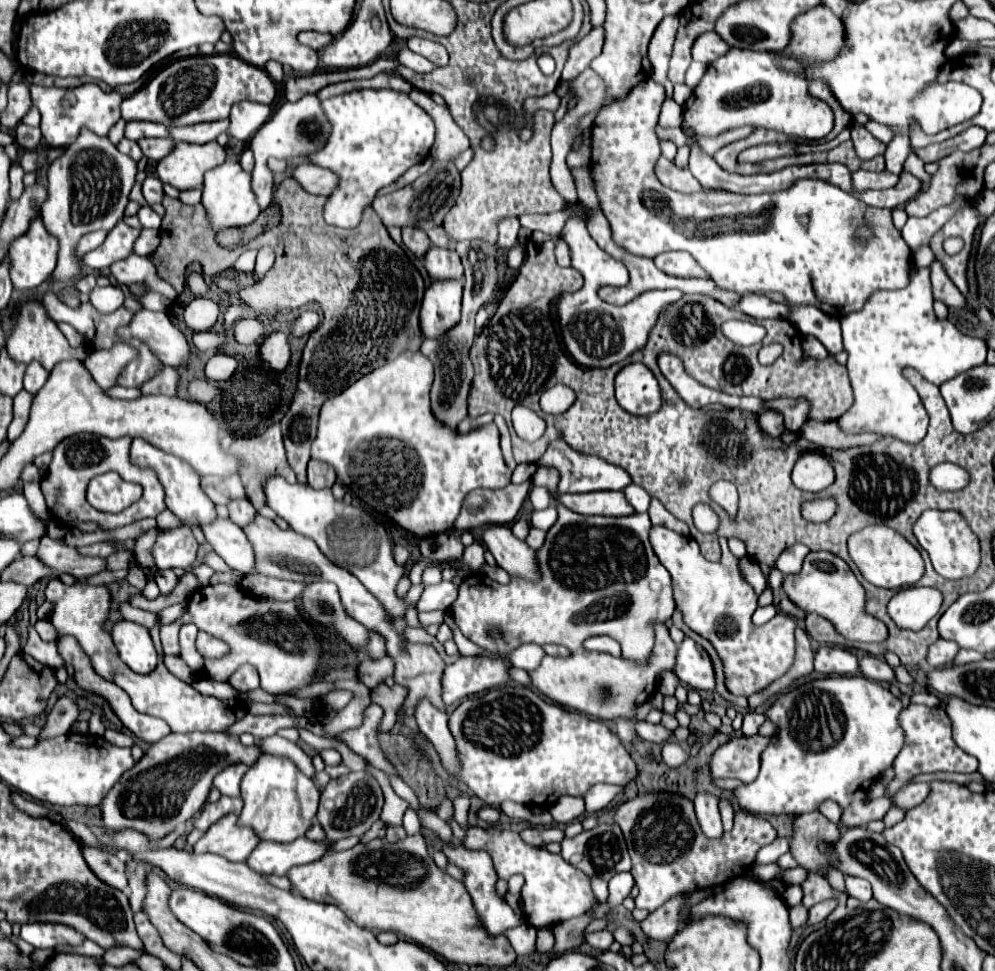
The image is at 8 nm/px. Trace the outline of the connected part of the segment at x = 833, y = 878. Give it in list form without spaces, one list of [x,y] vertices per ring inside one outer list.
[[[829,868],[824,871],[824,876],[836,891],[846,892],[844,876],[839,870]]]

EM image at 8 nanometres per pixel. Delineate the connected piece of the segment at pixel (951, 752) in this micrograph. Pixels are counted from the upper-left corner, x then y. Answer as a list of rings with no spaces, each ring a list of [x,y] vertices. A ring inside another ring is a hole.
[[[910,704],[900,712],[898,724],[904,730],[904,746],[902,746],[900,754],[894,758],[894,764],[892,764],[894,778],[886,786],[886,798],[890,798],[894,792],[898,792],[902,786],[906,786],[918,774],[974,772],[976,770],[978,760],[956,746],[956,742],[952,740],[950,718],[946,716],[946,712],[940,706],[930,708],[924,704]]]

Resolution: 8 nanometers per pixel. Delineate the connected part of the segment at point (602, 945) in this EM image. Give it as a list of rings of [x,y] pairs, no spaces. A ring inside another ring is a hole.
[[[598,930],[598,932],[590,932],[586,936],[586,942],[596,948],[596,950],[608,950],[610,944],[614,942],[614,936],[612,936],[612,930]]]

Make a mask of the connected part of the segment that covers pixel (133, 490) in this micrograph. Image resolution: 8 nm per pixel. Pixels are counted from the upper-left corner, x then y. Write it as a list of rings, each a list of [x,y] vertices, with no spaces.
[[[114,472],[96,476],[88,484],[88,502],[102,512],[122,512],[130,504],[138,502],[140,496],[142,496],[142,486],[124,482]]]

